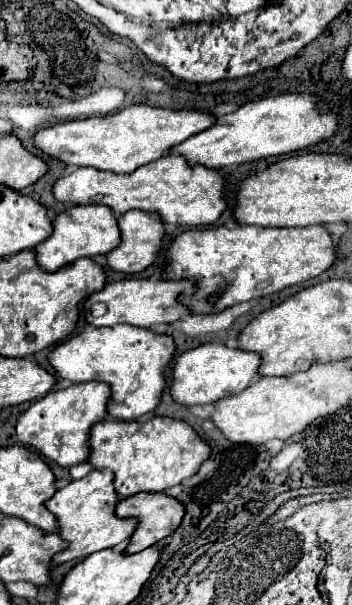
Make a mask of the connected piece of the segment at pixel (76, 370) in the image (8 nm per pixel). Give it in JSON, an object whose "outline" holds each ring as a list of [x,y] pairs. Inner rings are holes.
{"outline":[[[118,324],[112,328],[92,328],[84,330],[60,346],[48,356],[50,364],[60,378],[74,384],[78,382],[106,382],[112,388],[108,402],[108,414],[118,420],[138,420],[146,412],[156,410],[166,386],[164,372],[176,354],[174,338],[168,334],[152,332],[150,328],[136,328],[128,324]]]}

